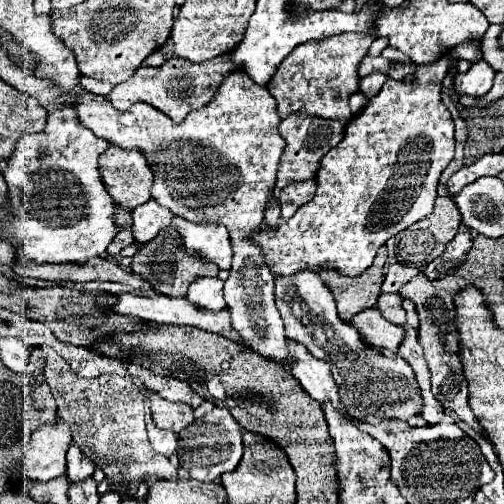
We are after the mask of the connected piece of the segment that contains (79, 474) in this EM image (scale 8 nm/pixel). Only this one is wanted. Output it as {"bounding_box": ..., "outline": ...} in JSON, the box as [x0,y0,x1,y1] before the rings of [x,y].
{"bounding_box":[67,445,93,483],"outline":[[[71,445],[71,449],[67,451],[67,479],[71,483],[81,483],[83,479],[93,477],[93,473],[93,461],[87,455],[83,455],[77,445]]]}

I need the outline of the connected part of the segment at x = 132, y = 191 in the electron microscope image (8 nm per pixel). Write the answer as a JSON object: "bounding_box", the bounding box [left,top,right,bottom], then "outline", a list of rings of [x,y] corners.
{"bounding_box":[99,145,153,209],"outline":[[[111,145],[99,159],[99,171],[101,171],[101,181],[107,187],[113,205],[123,207],[123,209],[133,209],[137,205],[143,205],[151,199],[151,185],[153,185],[153,173],[143,159],[141,151],[127,151]]]}

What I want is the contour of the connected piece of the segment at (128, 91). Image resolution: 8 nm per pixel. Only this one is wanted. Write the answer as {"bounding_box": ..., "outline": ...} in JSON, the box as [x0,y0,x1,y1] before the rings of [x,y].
{"bounding_box":[107,55,239,123],"outline":[[[231,55],[215,57],[205,63],[191,63],[187,59],[171,57],[159,67],[157,75],[153,75],[153,77],[133,75],[131,79],[115,85],[111,95],[107,95],[107,99],[111,101],[111,105],[117,111],[127,111],[135,103],[147,103],[147,105],[163,111],[165,115],[169,115],[175,123],[181,123],[189,111],[203,109],[213,99],[215,91],[223,83],[223,79],[237,69],[239,67],[235,67],[235,63],[231,63]]]}

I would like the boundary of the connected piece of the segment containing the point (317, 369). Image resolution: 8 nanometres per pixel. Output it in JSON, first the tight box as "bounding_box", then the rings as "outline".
{"bounding_box":[287,341,343,411],"outline":[[[287,341],[287,347],[293,353],[293,363],[289,363],[289,371],[291,375],[303,385],[303,389],[319,403],[331,401],[335,405],[335,409],[343,411],[343,405],[339,401],[339,389],[331,377],[331,369],[327,367],[327,363],[315,359],[307,349],[303,349],[303,345]]]}

